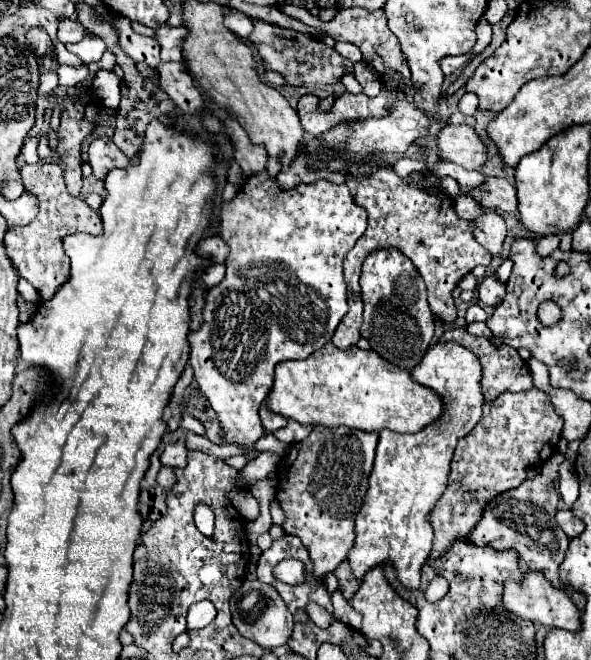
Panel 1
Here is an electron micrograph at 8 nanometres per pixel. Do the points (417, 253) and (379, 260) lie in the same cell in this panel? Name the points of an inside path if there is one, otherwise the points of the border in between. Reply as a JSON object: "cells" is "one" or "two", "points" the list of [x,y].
{"cells":"two","points":[[362,270],[364,261],[374,251],[385,247],[388,249],[399,249],[400,253],[403,253],[412,262],[412,265],[416,266],[419,273]]}

